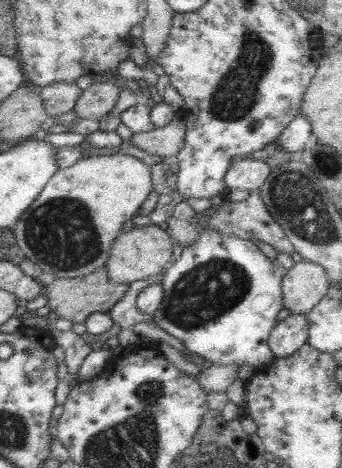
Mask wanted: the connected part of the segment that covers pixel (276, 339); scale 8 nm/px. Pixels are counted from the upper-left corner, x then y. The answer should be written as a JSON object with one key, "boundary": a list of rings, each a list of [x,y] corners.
{"boundary":[[[305,313],[282,315],[270,336],[270,347],[275,357],[291,355],[303,346],[309,336]]]}

